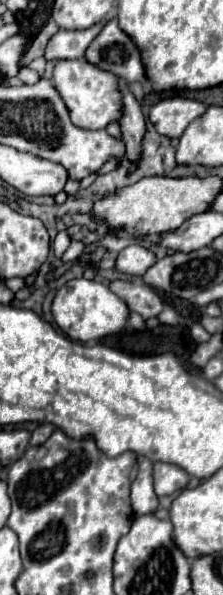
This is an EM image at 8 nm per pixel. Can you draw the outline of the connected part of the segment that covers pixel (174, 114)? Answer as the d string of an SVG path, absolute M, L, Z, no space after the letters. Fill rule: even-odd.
M165 98L149 110L149 118L159 134L181 138L185 128L205 112L207 106L203 102L189 98Z

